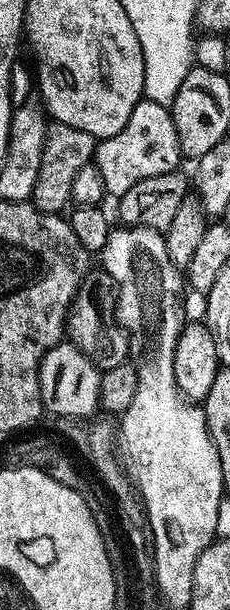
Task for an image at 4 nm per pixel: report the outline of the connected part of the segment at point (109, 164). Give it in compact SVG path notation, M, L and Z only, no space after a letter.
M144 97L129 113L129 121L113 137L98 140L95 144L93 167L99 170L99 179L112 197L129 193L137 181L169 173L180 166L181 152L177 141L177 129L173 125L168 104Z

